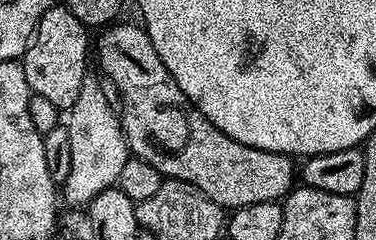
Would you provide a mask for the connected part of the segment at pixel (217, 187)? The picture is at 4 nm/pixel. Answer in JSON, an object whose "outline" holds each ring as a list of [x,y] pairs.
{"outline":[[[120,23],[103,31],[98,42],[98,64],[120,94],[118,115],[131,155],[150,162],[167,179],[190,182],[225,210],[254,202],[283,201],[298,180],[293,157],[251,148],[222,134],[178,90],[178,82],[162,66],[148,31],[139,23]]]}

